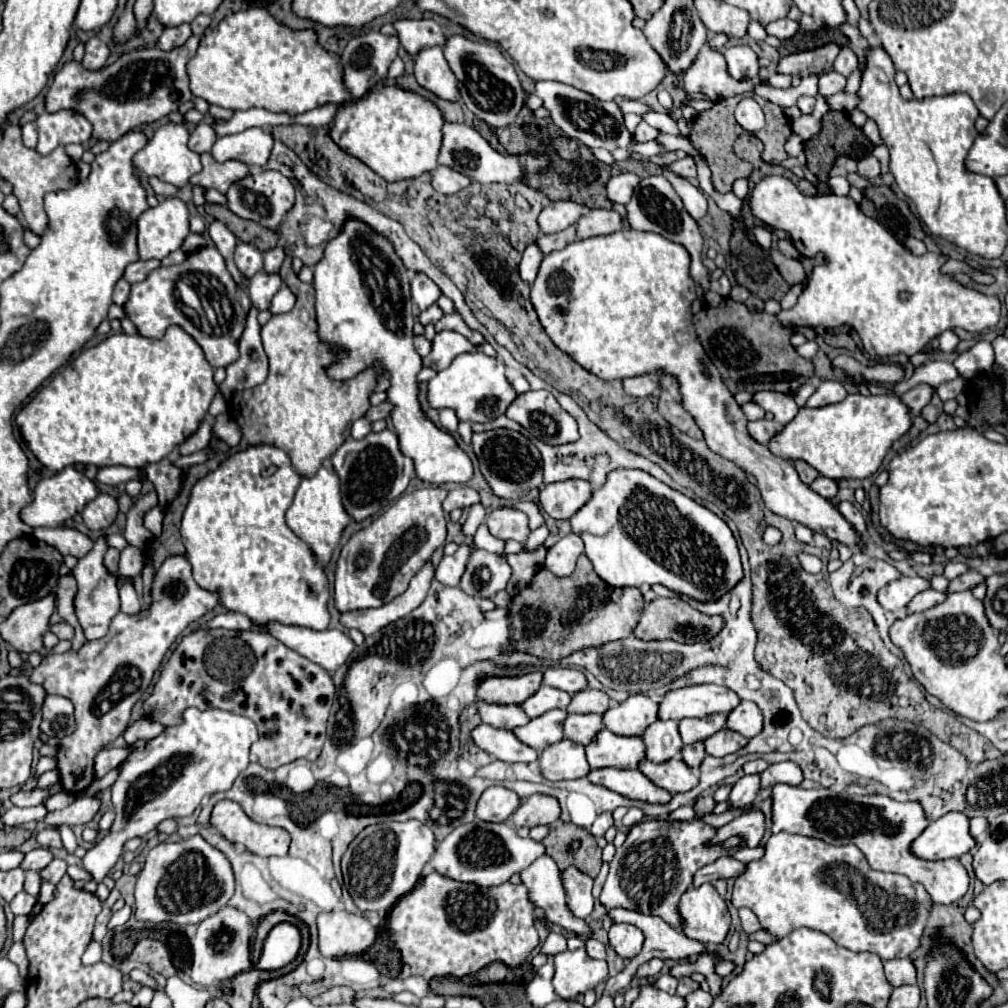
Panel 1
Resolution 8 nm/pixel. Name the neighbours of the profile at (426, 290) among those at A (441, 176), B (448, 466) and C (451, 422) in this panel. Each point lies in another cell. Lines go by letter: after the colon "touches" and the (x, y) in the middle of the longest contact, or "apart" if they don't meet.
A: apart
B: touches (411, 294)
C: apart

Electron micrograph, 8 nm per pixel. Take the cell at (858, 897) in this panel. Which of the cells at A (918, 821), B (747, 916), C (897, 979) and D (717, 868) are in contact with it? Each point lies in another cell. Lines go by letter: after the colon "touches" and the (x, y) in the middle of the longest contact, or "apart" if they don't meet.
A: touches (863, 855)
B: touches (753, 913)
C: touches (896, 958)
D: touches (742, 873)

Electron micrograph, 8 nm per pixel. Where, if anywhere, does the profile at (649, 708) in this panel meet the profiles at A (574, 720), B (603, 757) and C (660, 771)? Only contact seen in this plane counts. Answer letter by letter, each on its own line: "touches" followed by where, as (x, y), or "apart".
A: touches (602, 721)
B: touches (619, 734)
C: apart

